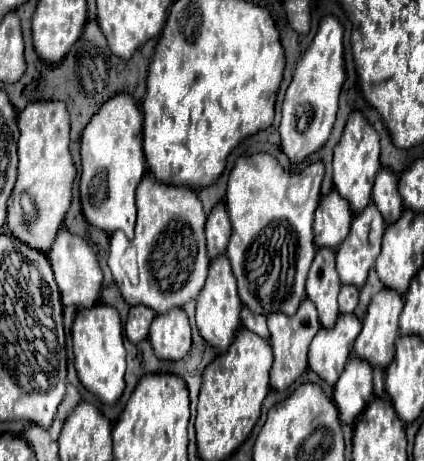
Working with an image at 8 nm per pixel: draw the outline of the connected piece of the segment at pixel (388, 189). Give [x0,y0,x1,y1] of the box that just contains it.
[371,168,403,224]

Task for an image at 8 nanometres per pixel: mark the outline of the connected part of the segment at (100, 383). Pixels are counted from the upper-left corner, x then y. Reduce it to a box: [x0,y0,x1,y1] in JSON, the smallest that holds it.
[73,304,125,404]

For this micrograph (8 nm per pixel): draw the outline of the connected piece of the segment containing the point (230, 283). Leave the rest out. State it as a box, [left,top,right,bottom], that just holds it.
[195,256,241,352]

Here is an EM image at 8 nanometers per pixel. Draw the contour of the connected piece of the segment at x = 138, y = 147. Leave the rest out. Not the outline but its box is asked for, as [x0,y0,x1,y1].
[81,94,145,238]

